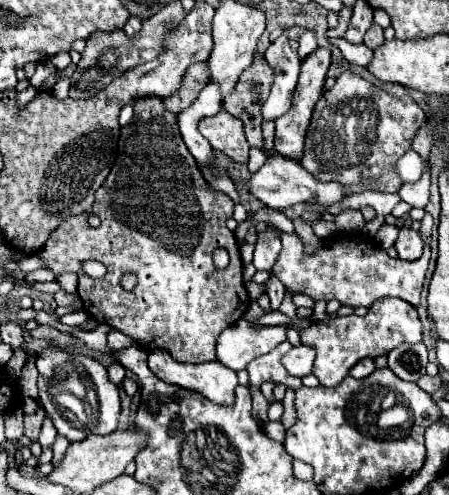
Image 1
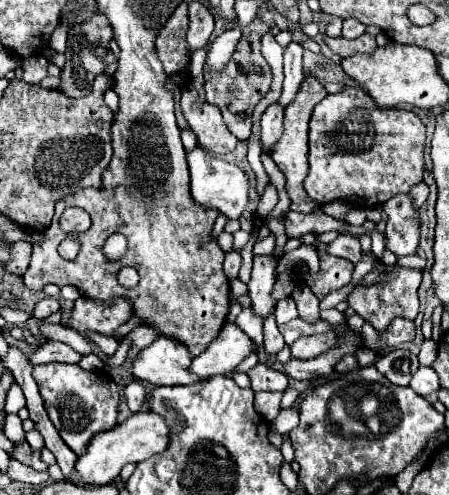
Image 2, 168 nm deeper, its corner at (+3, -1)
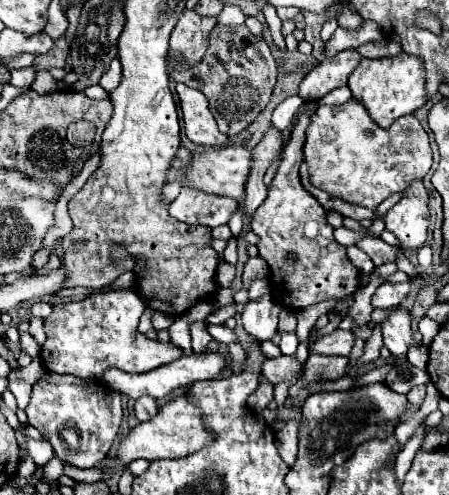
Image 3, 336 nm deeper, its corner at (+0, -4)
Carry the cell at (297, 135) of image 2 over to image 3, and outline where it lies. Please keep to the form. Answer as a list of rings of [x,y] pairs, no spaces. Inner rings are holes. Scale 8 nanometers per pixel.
[[[308,103],[310,109],[298,117],[290,141],[284,145],[282,163],[278,167],[276,177],[268,187],[266,201],[258,207],[250,229],[260,237],[258,255],[270,267],[272,295],[274,299],[288,309],[300,311],[310,305],[316,305],[326,299],[344,299],[352,295],[360,285],[360,271],[350,263],[346,255],[346,247],[340,245],[332,231],[334,227],[326,219],[324,207],[302,187],[300,183],[300,163],[302,163],[302,147],[306,137],[306,125],[310,123],[310,115],[316,111],[316,103]],[[286,251],[296,253],[296,263],[286,261]]]

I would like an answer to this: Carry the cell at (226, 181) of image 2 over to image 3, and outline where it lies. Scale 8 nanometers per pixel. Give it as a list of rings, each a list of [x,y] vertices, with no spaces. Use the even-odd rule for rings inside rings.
[[[182,189],[180,195],[170,203],[168,213],[182,223],[204,225],[212,229],[228,223],[234,209],[236,203],[230,197],[218,197],[194,189]]]

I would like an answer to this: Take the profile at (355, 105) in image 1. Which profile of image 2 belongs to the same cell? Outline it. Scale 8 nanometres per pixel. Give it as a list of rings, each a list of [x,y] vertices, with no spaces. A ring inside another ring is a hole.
[[[343,88],[337,94],[327,94],[315,108],[309,122],[309,174],[305,178],[305,190],[317,204],[333,200],[351,200],[359,208],[381,206],[395,194],[409,192],[411,186],[421,182],[425,160],[425,124],[411,110],[379,108],[373,98],[361,88]]]

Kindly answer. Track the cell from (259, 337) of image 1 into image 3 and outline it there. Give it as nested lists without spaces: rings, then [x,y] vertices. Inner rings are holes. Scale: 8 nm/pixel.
[[[194,353],[190,357],[180,357],[168,365],[162,365],[162,367],[156,367],[152,371],[146,371],[146,373],[124,373],[120,369],[108,369],[102,377],[102,381],[118,391],[118,393],[124,393],[132,399],[138,399],[138,397],[154,397],[154,399],[164,399],[168,397],[172,391],[180,389],[180,387],[190,387],[192,383],[198,383],[198,381],[208,381],[208,379],[214,379],[216,375],[220,375],[224,369],[224,357],[222,355],[216,355],[216,353]]]

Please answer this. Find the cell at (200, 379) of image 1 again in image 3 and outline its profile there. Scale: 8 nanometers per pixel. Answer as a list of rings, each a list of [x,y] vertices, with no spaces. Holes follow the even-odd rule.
[[[108,291],[88,295],[82,301],[58,303],[54,311],[44,319],[46,343],[42,345],[40,359],[52,373],[74,375],[82,381],[102,379],[102,373],[110,367],[142,373],[160,365],[172,363],[182,357],[182,351],[172,343],[152,341],[138,331],[139,318],[146,305],[134,291]]]

